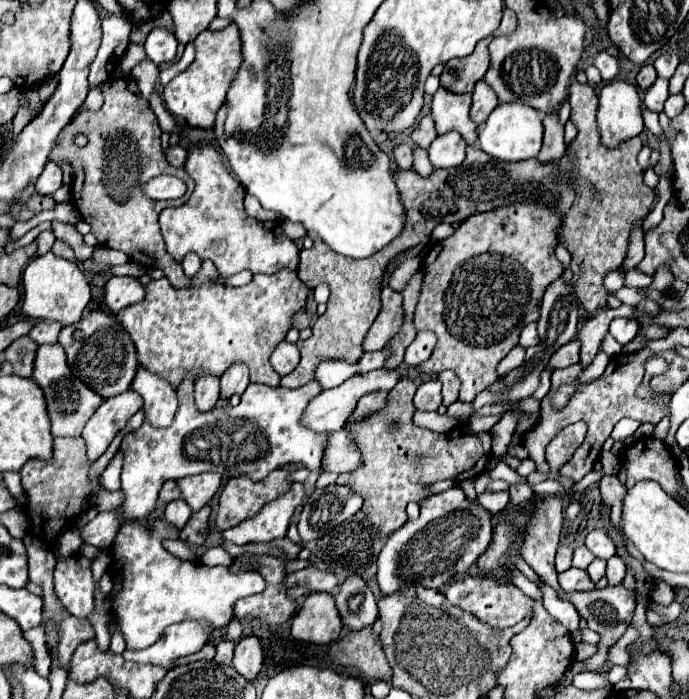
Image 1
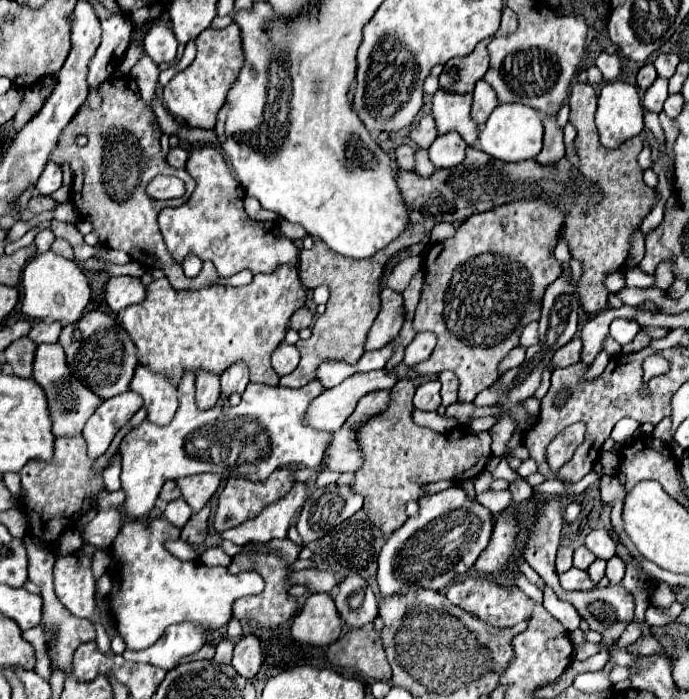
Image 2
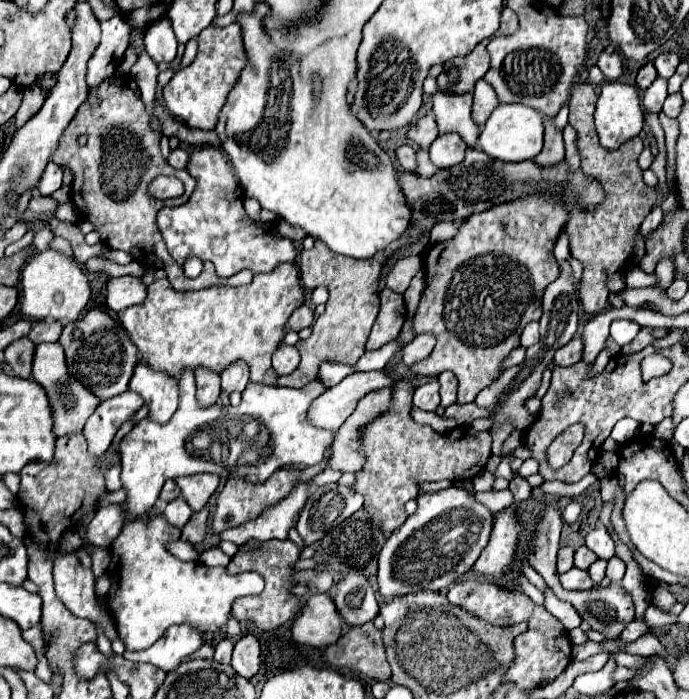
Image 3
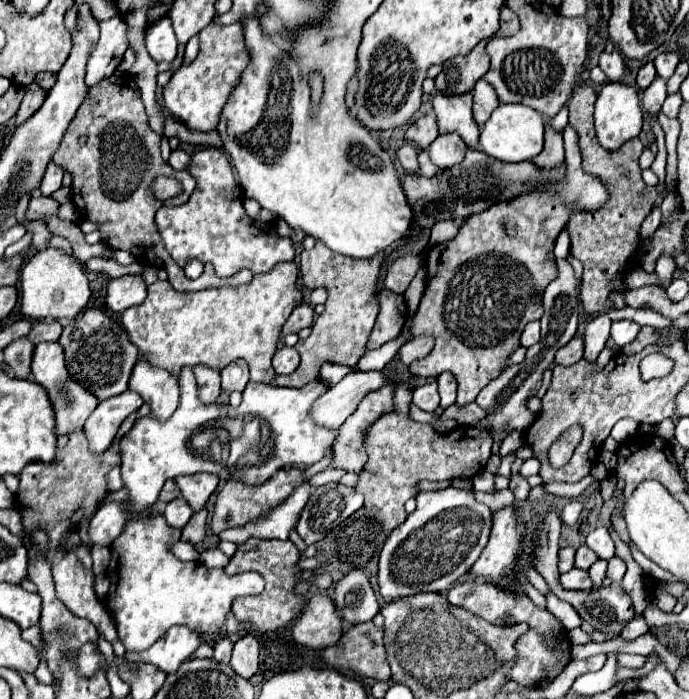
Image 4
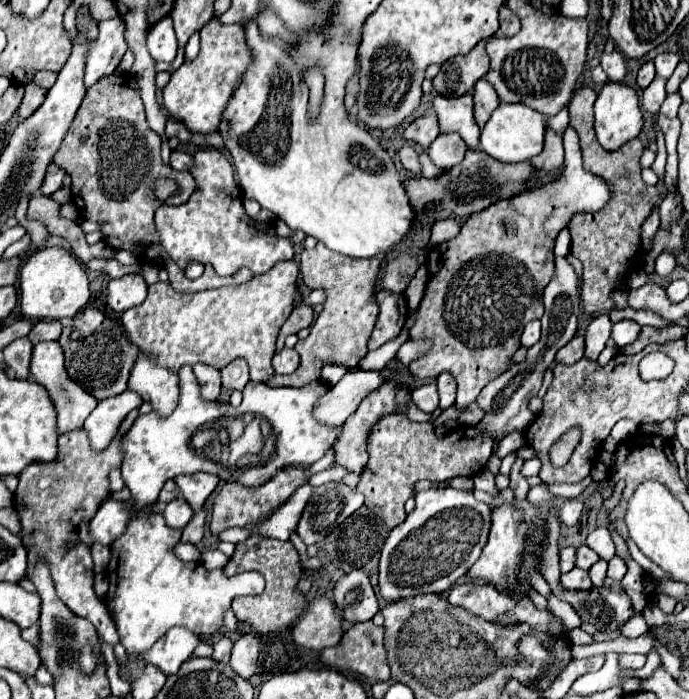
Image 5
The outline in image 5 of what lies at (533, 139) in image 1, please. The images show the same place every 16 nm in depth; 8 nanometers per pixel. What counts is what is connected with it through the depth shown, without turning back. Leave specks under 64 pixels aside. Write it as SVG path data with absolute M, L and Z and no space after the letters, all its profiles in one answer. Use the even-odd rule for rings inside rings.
M500 104L480 134L480 150L500 162L524 162L536 156L544 146L546 118L524 104Z

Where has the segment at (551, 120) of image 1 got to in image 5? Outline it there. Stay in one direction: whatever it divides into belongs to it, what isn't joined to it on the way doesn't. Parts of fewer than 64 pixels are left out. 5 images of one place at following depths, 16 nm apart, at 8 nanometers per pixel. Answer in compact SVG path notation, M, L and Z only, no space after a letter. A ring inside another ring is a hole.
M552 128L546 130L546 144L544 150L530 160L534 168L544 174L544 172L554 172L564 164L564 148L562 148L562 136L552 132Z

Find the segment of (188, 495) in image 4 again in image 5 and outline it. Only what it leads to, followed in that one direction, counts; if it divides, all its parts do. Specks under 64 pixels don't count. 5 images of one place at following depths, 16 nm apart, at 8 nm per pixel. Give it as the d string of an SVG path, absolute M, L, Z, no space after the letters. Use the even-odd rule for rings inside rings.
M198 472L198 474L178 476L178 478L174 478L174 482L178 484L184 500L192 506L194 512L198 512L198 510L202 510L204 502L214 492L214 488L218 486L218 476Z

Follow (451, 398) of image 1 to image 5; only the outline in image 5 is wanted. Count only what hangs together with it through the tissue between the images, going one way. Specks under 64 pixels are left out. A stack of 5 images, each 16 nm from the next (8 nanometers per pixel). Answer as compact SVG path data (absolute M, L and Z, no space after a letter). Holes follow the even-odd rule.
M444 372L436 378L436 382L438 382L438 392L440 392L440 408L446 410L456 400L456 380L452 378L452 374Z

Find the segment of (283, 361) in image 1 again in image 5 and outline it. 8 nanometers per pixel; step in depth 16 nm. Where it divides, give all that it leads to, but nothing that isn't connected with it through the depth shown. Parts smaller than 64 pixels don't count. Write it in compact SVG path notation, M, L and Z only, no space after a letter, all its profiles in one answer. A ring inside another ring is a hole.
M282 348L272 358L272 366L276 374L292 374L298 368L298 364L300 364L300 356L294 348Z

